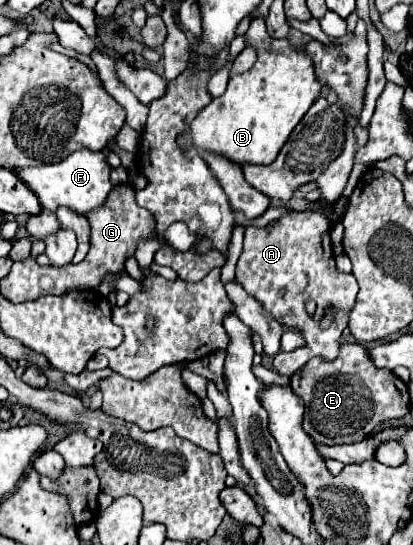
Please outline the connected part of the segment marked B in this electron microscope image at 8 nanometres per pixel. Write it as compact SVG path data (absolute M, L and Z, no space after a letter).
M265 19L251 21L245 33L245 47L257 51L253 67L229 77L227 91L213 99L191 123L187 135L179 139L183 147L195 145L201 151L223 155L239 165L269 165L307 109L319 99L321 83L315 77L313 61L295 49L287 39L273 39L265 31Z

